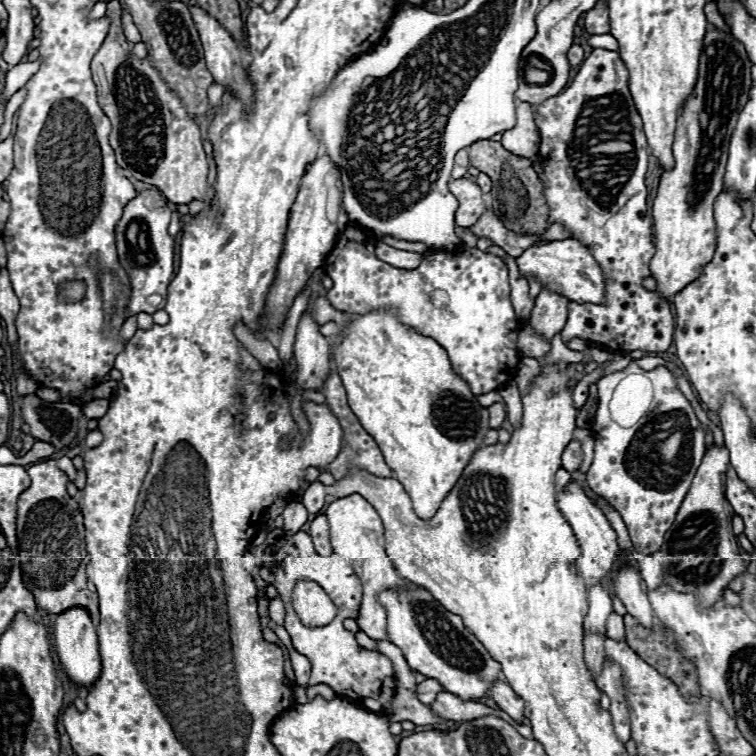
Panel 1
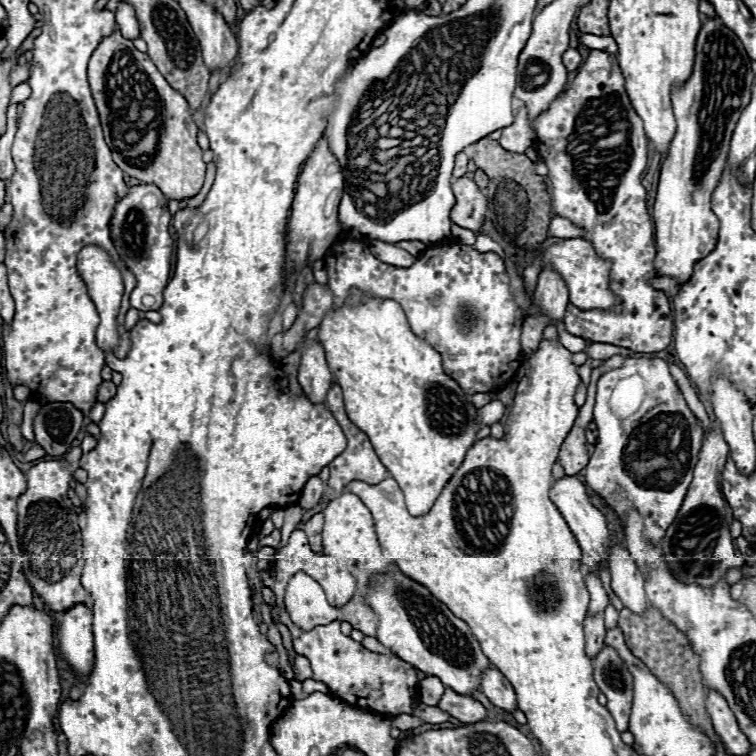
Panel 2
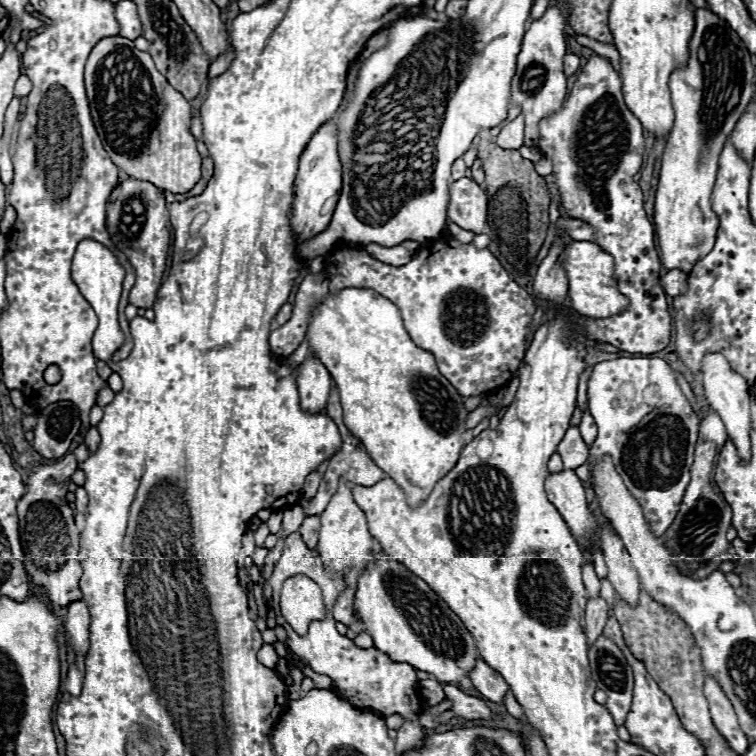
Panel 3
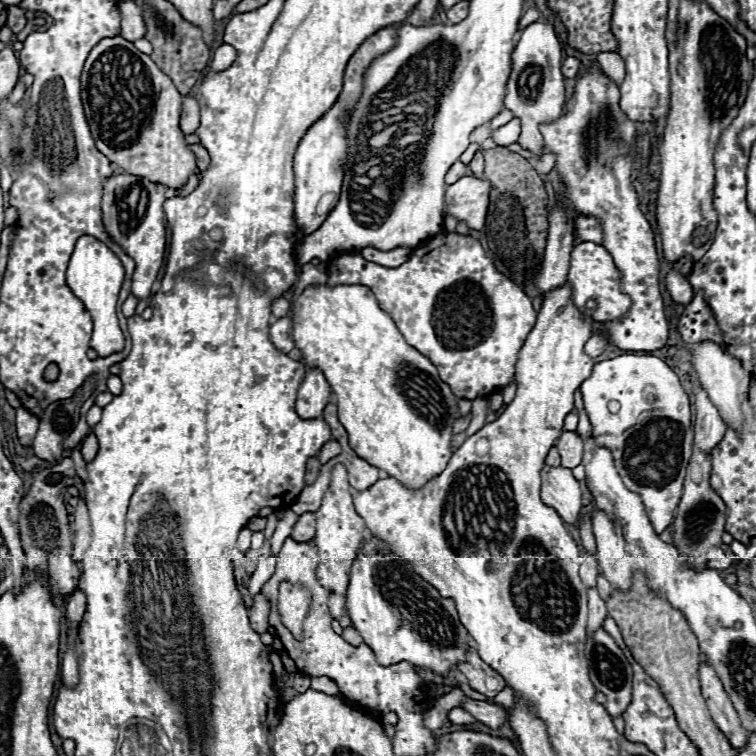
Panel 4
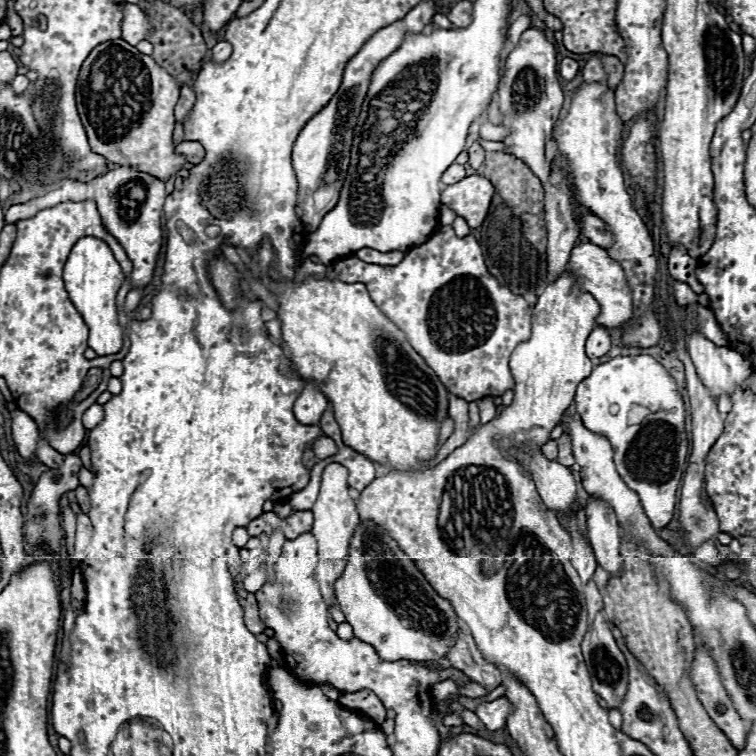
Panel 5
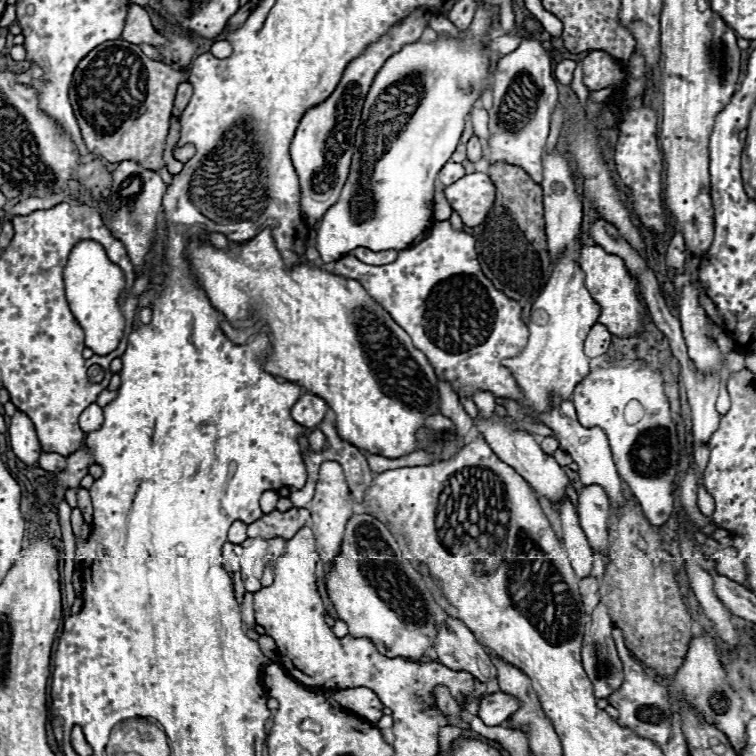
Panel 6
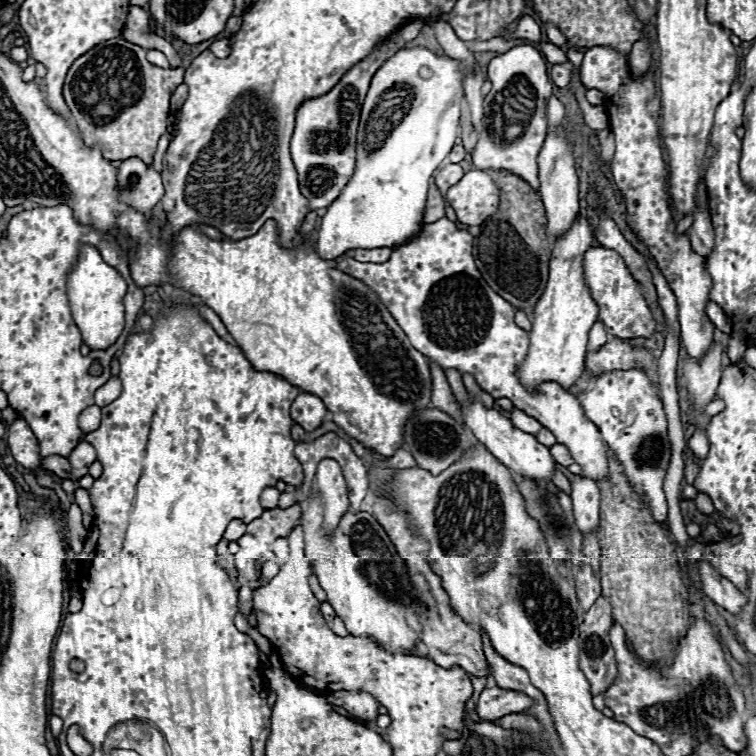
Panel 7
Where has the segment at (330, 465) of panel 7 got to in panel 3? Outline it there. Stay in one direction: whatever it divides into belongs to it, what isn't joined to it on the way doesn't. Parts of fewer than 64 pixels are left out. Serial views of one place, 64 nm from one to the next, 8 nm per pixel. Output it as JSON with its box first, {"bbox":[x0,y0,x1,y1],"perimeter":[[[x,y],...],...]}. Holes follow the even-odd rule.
{"bbox":[318,482,374,628],"perimeter":[[[340,482],[338,490],[332,494],[326,510],[320,516],[320,538],[318,538],[318,556],[324,562],[324,570],[334,576],[340,574],[346,580],[346,588],[344,592],[338,596],[338,600],[334,602],[334,620],[342,622],[346,626],[354,626],[360,628],[360,620],[354,614],[352,602],[354,602],[354,590],[356,590],[356,580],[360,576],[360,572],[364,570],[368,558],[372,556],[374,550],[374,542],[372,536],[368,534],[368,524],[366,524],[366,516],[364,512],[356,506],[352,492],[350,492],[350,484],[348,482]]]}

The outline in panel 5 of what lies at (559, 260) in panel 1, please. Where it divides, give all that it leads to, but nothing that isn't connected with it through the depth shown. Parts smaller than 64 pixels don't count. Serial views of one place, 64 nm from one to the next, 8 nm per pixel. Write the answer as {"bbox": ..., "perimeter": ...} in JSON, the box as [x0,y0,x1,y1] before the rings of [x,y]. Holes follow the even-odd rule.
{"bbox":[570,242,634,330],"perimeter":[[[590,242],[576,246],[570,254],[570,270],[576,276],[582,276],[582,290],[590,292],[598,300],[602,310],[600,310],[596,322],[600,326],[616,330],[616,328],[622,328],[626,322],[630,322],[630,318],[634,318],[634,302],[632,302],[630,286],[626,282],[624,270],[616,260],[612,260],[608,256],[608,252],[604,248],[590,244]]]}

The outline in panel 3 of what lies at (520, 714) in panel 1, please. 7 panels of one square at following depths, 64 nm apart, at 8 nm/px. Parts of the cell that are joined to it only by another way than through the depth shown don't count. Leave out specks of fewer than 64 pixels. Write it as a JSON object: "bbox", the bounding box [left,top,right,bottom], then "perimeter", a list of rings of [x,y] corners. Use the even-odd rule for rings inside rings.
{"bbox":[468,658,510,704],"perimeter":[[[476,658],[476,666],[474,670],[470,670],[468,678],[472,680],[474,688],[488,700],[496,702],[496,704],[502,704],[502,698],[504,694],[510,690],[508,684],[504,682],[504,678],[492,670],[482,658]]]}

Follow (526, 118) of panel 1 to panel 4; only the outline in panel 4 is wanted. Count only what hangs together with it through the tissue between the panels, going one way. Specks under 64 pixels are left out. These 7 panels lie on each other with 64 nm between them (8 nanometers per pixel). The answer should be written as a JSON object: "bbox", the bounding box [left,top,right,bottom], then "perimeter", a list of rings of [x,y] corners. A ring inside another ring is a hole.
{"bbox":[492,120,520,146],"perimeter":[[[510,120],[508,124],[496,128],[492,134],[492,140],[498,144],[498,146],[508,146],[508,144],[516,144],[518,142],[518,136],[520,136],[520,122],[518,120]]]}

